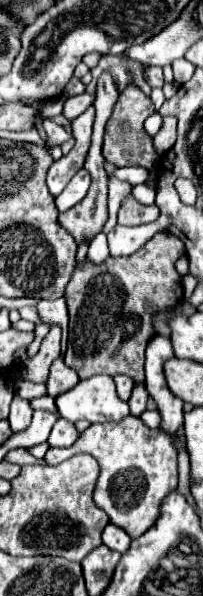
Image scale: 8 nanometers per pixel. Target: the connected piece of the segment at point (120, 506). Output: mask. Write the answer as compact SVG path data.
M128 415L118 423L90 425L80 433L72 447L50 447L44 461L46 465L58 465L62 459L70 459L74 453L90 453L98 459L100 477L96 483L94 501L106 511L110 521L124 527L132 539L140 537L156 521L162 499L178 485L174 437L160 427L150 429L140 417L134 415Z

